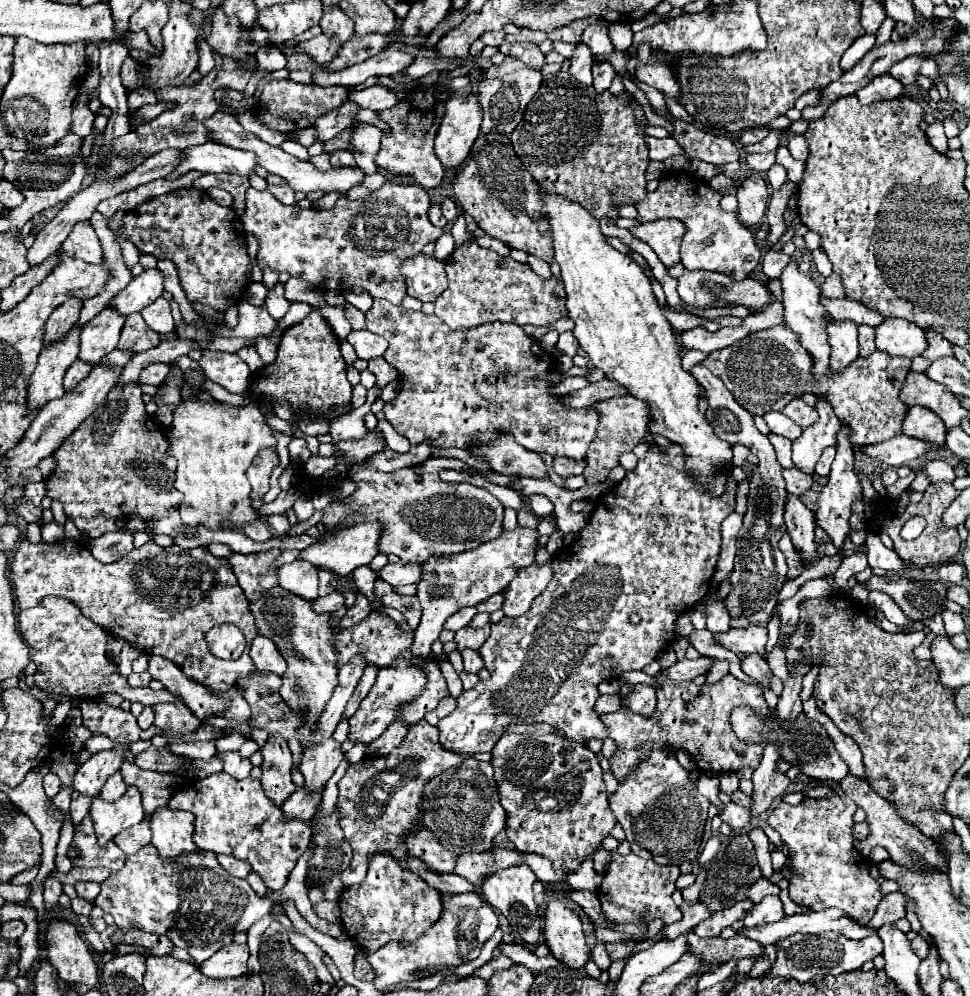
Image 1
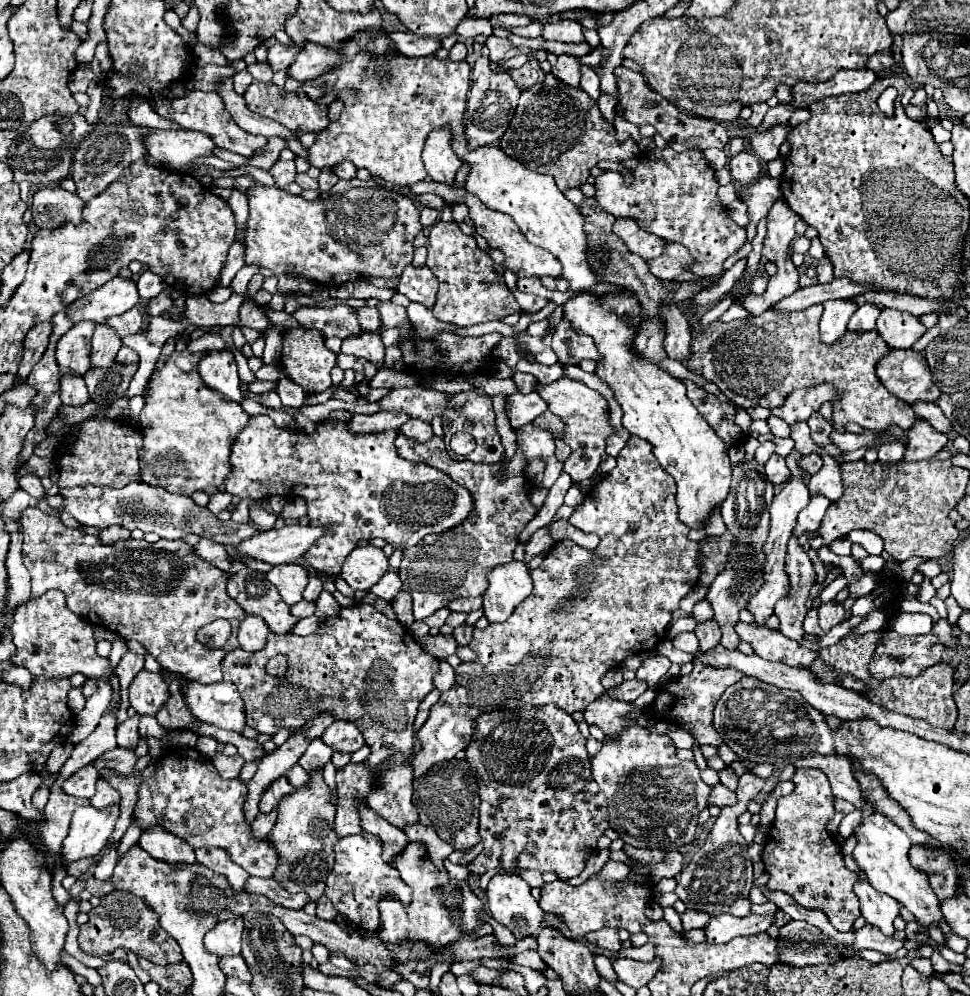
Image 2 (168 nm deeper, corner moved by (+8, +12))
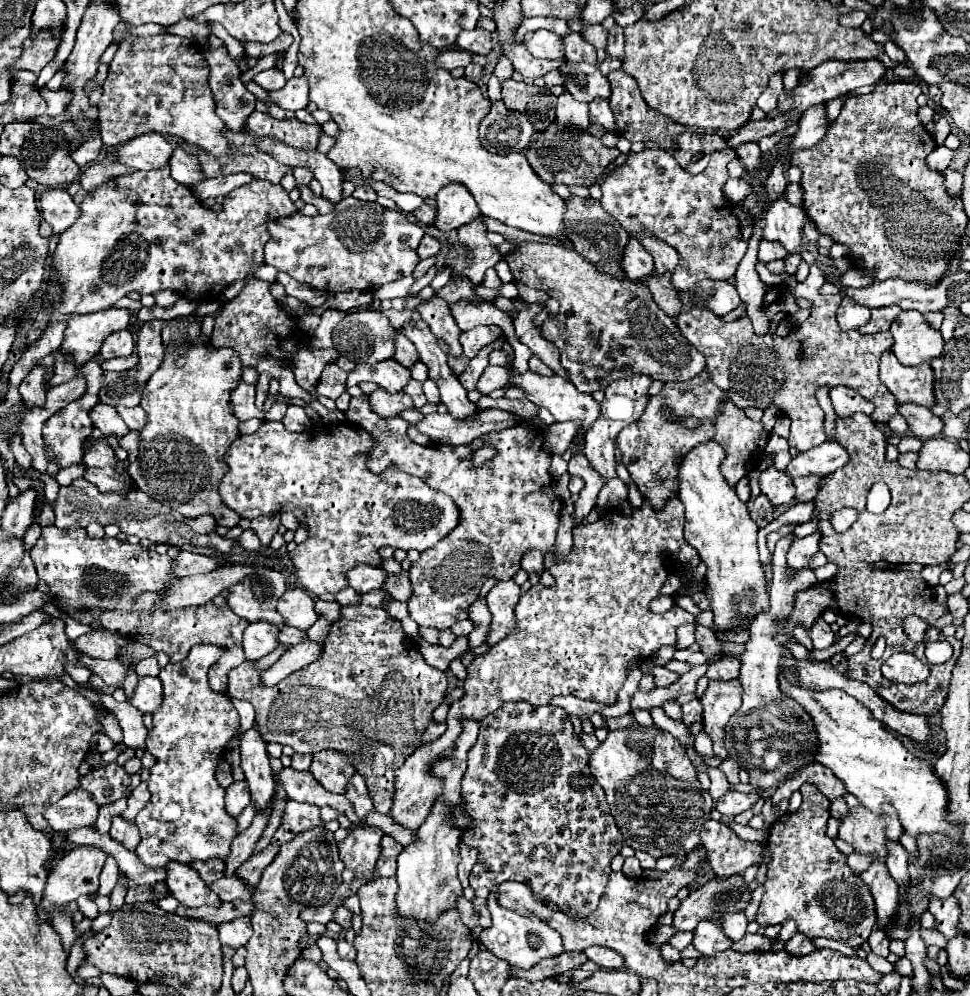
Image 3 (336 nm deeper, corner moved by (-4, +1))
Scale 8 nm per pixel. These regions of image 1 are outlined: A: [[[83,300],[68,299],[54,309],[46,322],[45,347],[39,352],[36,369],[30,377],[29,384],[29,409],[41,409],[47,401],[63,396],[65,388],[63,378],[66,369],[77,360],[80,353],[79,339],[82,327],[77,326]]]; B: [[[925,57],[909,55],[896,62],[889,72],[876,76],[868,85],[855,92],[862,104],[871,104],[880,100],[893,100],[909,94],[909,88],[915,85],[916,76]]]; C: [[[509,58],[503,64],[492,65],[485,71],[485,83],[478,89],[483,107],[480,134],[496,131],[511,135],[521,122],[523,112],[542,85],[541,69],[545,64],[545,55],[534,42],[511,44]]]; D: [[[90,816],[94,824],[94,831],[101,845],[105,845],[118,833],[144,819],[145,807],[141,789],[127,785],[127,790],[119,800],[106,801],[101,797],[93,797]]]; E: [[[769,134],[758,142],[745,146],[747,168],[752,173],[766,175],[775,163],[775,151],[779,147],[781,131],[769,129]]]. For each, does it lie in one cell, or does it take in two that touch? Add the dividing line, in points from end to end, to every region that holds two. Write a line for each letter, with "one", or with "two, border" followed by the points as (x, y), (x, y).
A: two, border (76, 325), (73, 325), (57, 339), (45, 344)
B: two, border (888, 72), (898, 79), (908, 88)
C: two, border (509, 57), (520, 59), (540, 70)
D: one
E: two, border (747, 153), (768, 151), (774, 153)

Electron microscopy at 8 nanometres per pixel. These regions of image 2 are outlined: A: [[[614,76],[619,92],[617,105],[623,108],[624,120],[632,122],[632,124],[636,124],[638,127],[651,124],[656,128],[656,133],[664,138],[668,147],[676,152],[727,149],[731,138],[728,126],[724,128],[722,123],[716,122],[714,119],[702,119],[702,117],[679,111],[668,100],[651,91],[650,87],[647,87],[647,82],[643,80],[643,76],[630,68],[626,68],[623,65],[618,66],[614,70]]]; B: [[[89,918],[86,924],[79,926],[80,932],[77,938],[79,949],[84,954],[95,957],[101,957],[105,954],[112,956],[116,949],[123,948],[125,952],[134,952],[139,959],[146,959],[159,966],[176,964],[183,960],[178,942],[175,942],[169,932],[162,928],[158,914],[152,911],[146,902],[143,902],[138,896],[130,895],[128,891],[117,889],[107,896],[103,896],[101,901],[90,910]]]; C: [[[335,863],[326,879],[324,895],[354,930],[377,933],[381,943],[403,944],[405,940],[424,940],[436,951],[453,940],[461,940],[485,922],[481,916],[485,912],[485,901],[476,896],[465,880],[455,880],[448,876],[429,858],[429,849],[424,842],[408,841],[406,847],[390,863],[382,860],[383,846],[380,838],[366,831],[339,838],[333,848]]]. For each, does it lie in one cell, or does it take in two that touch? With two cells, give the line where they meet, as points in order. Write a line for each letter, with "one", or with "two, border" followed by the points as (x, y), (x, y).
A: one
B: one
C: two, border (389, 863), (410, 889), (410, 898), (407, 904), (390, 892), (381, 898), (377, 932)

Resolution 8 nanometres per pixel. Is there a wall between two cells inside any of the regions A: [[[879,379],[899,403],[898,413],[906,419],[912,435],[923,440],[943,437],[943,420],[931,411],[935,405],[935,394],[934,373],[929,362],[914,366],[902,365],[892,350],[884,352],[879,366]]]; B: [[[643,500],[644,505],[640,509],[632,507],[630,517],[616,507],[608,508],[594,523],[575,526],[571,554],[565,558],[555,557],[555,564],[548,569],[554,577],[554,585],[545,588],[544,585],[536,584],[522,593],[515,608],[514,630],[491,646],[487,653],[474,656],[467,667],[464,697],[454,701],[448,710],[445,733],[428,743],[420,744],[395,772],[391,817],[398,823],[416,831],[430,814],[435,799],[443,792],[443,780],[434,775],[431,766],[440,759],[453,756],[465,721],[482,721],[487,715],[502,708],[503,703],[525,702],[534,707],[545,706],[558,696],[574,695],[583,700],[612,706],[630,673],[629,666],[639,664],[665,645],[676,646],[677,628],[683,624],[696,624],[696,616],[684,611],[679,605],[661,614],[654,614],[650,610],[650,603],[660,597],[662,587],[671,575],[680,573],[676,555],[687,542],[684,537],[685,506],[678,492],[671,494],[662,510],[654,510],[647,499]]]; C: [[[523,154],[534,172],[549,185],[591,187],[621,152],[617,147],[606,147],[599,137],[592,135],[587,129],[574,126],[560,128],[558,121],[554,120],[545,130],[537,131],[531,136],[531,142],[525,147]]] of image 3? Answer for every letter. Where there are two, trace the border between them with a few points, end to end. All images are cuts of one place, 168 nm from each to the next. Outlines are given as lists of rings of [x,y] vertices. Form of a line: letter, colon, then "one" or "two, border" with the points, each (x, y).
A: two, border (899, 404), (914, 402), (930, 409)
B: one
C: one

